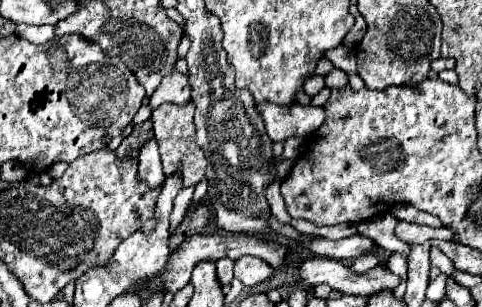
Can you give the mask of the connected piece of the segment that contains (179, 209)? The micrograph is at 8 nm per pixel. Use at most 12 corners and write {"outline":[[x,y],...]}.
{"outline":[[195,187],[177,193],[171,213],[171,233],[181,223]]}

